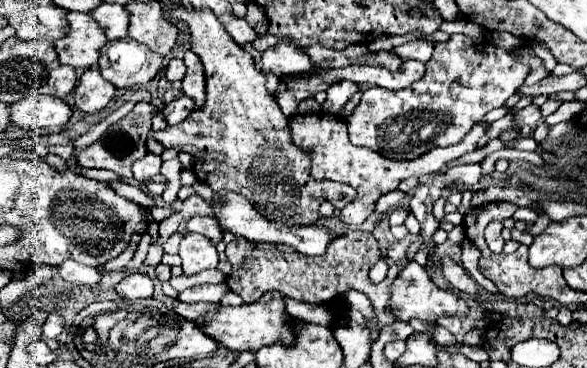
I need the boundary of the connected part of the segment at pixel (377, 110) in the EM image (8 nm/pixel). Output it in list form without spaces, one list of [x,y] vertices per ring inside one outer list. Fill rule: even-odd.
[[[453,34],[447,42],[435,44],[433,56],[425,64],[425,68],[427,68],[425,76],[419,82],[411,84],[411,88],[403,88],[403,90],[393,92],[393,90],[373,86],[363,92],[361,104],[347,118],[351,144],[371,148],[391,160],[413,160],[413,158],[423,156],[425,152],[433,150],[435,146],[457,144],[489,110],[503,106],[505,100],[509,96],[513,96],[515,90],[523,84],[523,80],[529,72],[529,68],[525,64],[519,64],[511,52],[497,48],[493,44],[487,44],[487,46],[477,44],[475,46],[475,44],[471,44],[471,38],[467,38],[463,34]],[[431,112],[437,114],[437,120],[433,124],[427,122],[427,116]],[[425,122],[427,122],[427,128],[433,130],[433,134],[415,134],[415,126],[425,124]]]

